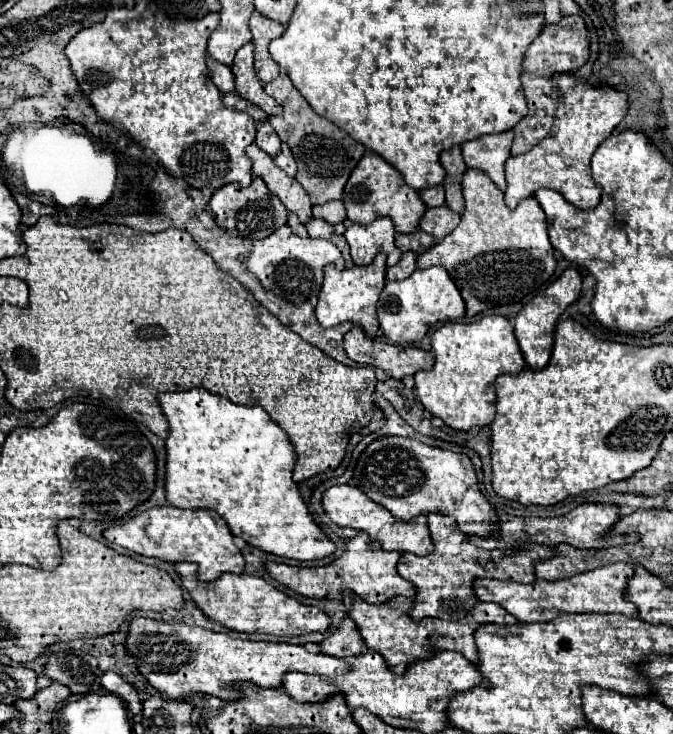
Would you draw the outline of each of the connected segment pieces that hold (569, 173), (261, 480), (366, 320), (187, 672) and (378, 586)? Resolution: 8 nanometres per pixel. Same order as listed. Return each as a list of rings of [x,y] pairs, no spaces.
[[[561,74],[553,78],[558,86],[557,112],[551,134],[545,136],[535,148],[521,156],[511,156],[505,164],[507,208],[517,208],[517,204],[533,196],[539,188],[549,188],[559,192],[579,210],[595,208],[601,202],[601,188],[591,178],[591,156],[597,146],[611,136],[615,126],[627,114],[627,96],[615,92],[613,88],[593,88],[586,80],[579,80],[571,74]]]
[[[205,388],[165,392],[157,398],[169,424],[169,436],[165,438],[165,498],[169,504],[177,508],[211,508],[227,522],[231,534],[275,556],[319,560],[335,552],[335,544],[313,522],[297,484],[291,480],[295,450],[287,442],[285,432],[263,408],[235,404],[221,396],[209,394]]]
[[[311,218],[305,224],[305,228],[309,232],[309,238],[331,240],[341,250],[341,254],[345,258],[345,268],[351,268],[351,270],[341,270],[339,272],[339,270],[335,270],[335,266],[325,266],[325,270],[323,270],[325,278],[323,278],[323,286],[321,286],[321,292],[319,292],[319,302],[315,306],[317,320],[321,322],[323,328],[331,328],[331,326],[337,326],[341,322],[353,322],[353,324],[359,324],[369,338],[375,338],[375,332],[379,330],[375,306],[377,306],[379,294],[385,286],[385,254],[379,252],[375,256],[373,264],[369,264],[369,266],[355,266],[351,256],[349,256],[349,246],[347,246],[345,238],[337,236],[333,232],[333,226],[329,226],[321,218]]]
[[[133,618],[129,624],[125,650],[137,662],[143,678],[165,698],[173,700],[181,700],[195,692],[211,694],[221,700],[233,700],[241,696],[235,692],[235,684],[253,682],[261,688],[277,688],[281,686],[281,674],[289,670],[323,676],[337,676],[349,670],[347,660],[325,654],[311,654],[303,646],[241,640],[225,632],[205,630],[201,626],[185,624],[179,620],[163,622],[151,618]]]
[[[357,532],[357,536],[349,538],[345,542],[345,550],[339,558],[335,558],[329,566],[315,566],[315,568],[305,568],[305,566],[289,566],[289,564],[277,564],[277,562],[269,562],[265,560],[265,568],[271,574],[271,578],[275,578],[277,582],[281,582],[283,586],[291,588],[297,594],[309,596],[309,598],[325,598],[329,594],[335,592],[343,592],[343,590],[351,590],[353,594],[357,594],[361,600],[369,602],[369,604],[381,604],[393,596],[413,596],[413,584],[409,584],[407,580],[403,580],[397,574],[397,560],[399,560],[399,552],[385,552],[381,550],[379,544],[371,542],[369,536],[365,532]]]

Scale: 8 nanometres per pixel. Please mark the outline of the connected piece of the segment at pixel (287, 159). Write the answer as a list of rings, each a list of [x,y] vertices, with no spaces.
[[[283,146],[283,150],[281,150],[279,156],[275,158],[275,164],[277,164],[281,170],[285,170],[287,176],[295,176],[295,172],[297,172],[297,164],[295,164],[295,160],[293,160],[293,154],[291,154],[289,146]]]

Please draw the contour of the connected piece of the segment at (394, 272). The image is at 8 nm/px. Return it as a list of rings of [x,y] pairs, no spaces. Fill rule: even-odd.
[[[403,252],[401,260],[393,268],[387,268],[387,280],[389,282],[405,280],[407,276],[411,276],[415,272],[415,260],[417,260],[415,252]]]

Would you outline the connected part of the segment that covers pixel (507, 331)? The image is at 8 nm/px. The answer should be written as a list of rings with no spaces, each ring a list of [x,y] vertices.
[[[485,316],[473,324],[447,322],[433,332],[431,348],[435,354],[433,368],[415,374],[417,400],[449,428],[489,426],[495,414],[495,378],[499,374],[517,374],[525,368],[511,322],[503,316]]]

